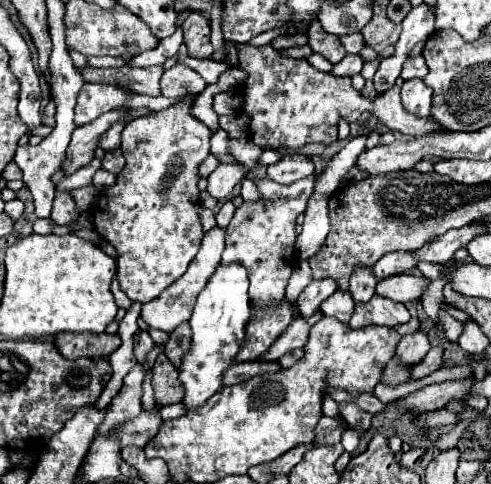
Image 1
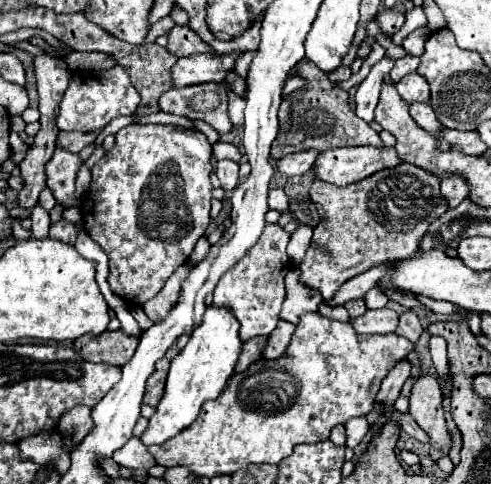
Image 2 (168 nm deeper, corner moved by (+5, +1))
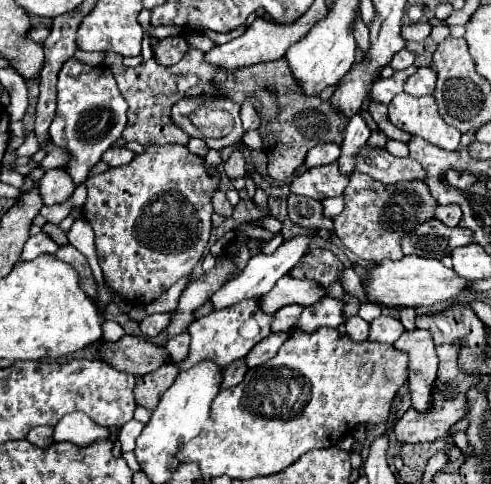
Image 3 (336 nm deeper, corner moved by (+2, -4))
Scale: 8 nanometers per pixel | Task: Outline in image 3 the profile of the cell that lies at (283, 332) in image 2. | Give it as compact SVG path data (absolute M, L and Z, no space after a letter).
M268 335L268 339L262 339L256 347L252 347L252 351L244 357L246 359L246 367L258 367L262 363L266 363L268 359L272 359L272 355L276 355L276 351L280 349L280 345L288 339L286 335Z

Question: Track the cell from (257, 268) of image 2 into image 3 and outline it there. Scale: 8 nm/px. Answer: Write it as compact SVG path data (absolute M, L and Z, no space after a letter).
M246 299L236 303L234 307L228 307L224 311L214 311L196 323L188 327L188 333L192 337L190 341L190 353L188 357L178 365L178 371L188 371L190 367L198 365L200 361L212 361L220 369L228 367L232 361L242 359L248 355L248 351L260 343L264 337L270 335L270 323L272 315L266 315L258 309L258 299Z

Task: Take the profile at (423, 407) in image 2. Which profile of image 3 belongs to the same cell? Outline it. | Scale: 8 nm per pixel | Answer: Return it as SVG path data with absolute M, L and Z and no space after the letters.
M422 329L404 331L394 347L408 355L408 387L412 407L416 407L418 411L428 411L432 383L436 381L438 371L438 355L434 351L432 335Z

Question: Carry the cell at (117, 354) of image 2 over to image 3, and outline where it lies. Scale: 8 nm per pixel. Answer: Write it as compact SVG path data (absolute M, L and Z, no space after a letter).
M124 335L116 343L100 341L100 355L114 369L132 375L148 375L170 361L164 347L152 345L144 337L134 335Z

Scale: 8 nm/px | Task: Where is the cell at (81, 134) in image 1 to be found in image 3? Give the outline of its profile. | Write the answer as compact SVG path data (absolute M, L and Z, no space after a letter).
M60 169L46 171L46 175L38 181L38 191L44 201L44 205L56 205L64 203L74 191L72 191L72 179L64 175Z

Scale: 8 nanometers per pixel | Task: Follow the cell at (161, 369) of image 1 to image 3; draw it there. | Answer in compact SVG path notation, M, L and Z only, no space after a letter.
M166 363L162 365L160 369L144 375L144 377L136 377L136 387L134 387L134 397L136 397L136 403L140 407L146 407L146 409L156 409L160 397L168 391L168 387L174 383L178 375L178 369L176 365L172 363Z

